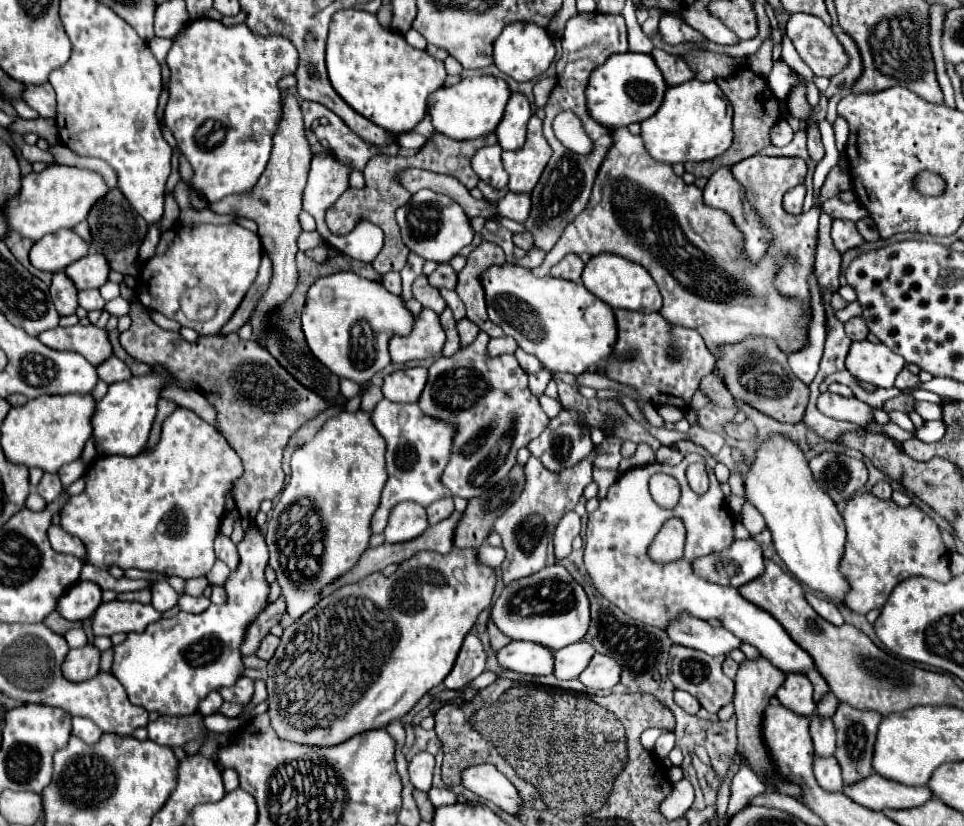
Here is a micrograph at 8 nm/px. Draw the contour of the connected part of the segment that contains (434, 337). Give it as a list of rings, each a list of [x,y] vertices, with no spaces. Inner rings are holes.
[[[422,309],[420,315],[414,315],[414,327],[408,335],[396,335],[390,339],[388,343],[388,351],[390,351],[390,359],[392,363],[408,363],[414,359],[428,359],[428,357],[436,357],[440,355],[444,345],[444,329],[440,325],[440,319],[436,313],[432,313],[432,309]]]

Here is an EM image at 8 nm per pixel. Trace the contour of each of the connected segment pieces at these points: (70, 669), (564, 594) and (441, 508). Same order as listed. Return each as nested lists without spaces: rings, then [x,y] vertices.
[[[86,645],[80,649],[70,649],[62,663],[62,675],[68,681],[88,681],[98,675],[100,651],[94,645]]]
[[[554,563],[530,577],[506,585],[492,609],[492,619],[500,631],[512,639],[536,641],[558,651],[586,635],[590,627],[590,601],[584,587],[576,583],[562,565]]]
[[[446,497],[446,499],[440,499],[440,501],[432,503],[432,505],[428,505],[426,513],[428,513],[428,523],[430,525],[436,525],[438,521],[450,517],[454,513],[454,501],[452,501],[452,497]]]

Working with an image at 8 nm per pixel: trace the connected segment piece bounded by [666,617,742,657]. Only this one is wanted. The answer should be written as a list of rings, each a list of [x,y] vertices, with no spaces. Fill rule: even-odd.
[[[684,617],[684,621],[676,621],[666,629],[676,645],[692,647],[704,651],[706,655],[720,657],[728,655],[734,649],[740,649],[742,641],[732,635],[724,627],[712,627],[706,621],[692,621],[692,617]]]

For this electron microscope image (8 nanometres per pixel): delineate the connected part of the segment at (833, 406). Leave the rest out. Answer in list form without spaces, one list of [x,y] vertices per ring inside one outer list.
[[[826,391],[817,399],[817,408],[838,421],[852,421],[860,427],[866,427],[866,423],[872,421],[872,407],[858,401],[856,397],[843,397]]]

